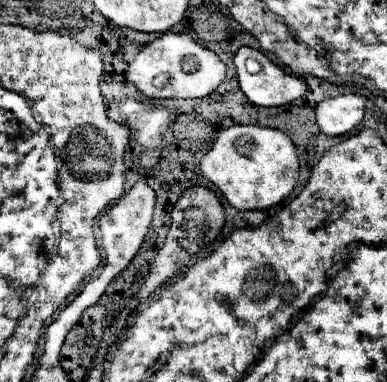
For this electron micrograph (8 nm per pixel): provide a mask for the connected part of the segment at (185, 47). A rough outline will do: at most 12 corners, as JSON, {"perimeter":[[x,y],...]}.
{"perimeter":[[189,34],[143,46],[125,78],[147,98],[205,98],[227,66]]}

